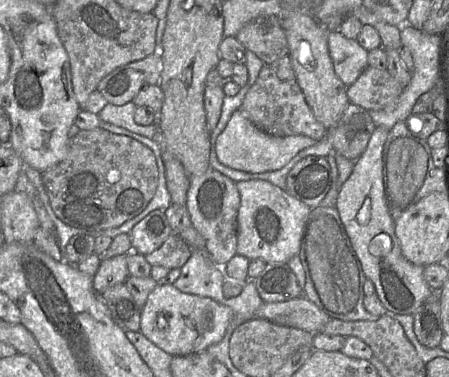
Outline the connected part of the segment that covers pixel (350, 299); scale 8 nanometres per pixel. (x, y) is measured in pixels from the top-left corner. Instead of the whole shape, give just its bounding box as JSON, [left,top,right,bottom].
[298,207,380,321]

